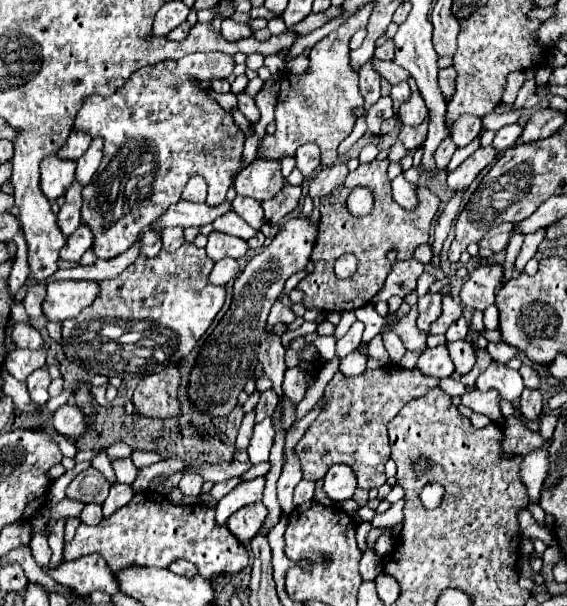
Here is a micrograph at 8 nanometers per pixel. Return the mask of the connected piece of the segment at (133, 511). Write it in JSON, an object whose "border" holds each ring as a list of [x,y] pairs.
{"border":[[[144,490],[136,492],[132,502],[116,510],[110,518],[104,518],[98,526],[80,524],[72,542],[64,546],[64,560],[76,560],[80,556],[98,552],[108,562],[112,572],[132,564],[168,568],[172,560],[184,558],[198,568],[198,574],[212,580],[220,574],[240,572],[248,564],[246,548],[228,532],[228,528],[216,528],[214,510],[202,504],[176,506],[160,492]]]}

